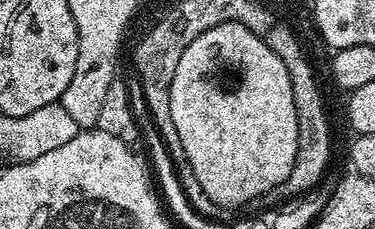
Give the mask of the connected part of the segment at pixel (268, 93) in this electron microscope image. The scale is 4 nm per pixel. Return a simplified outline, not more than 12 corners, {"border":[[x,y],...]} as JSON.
{"border":[[222,23],[181,53],[169,111],[201,189],[243,207],[285,181],[285,61]]}

